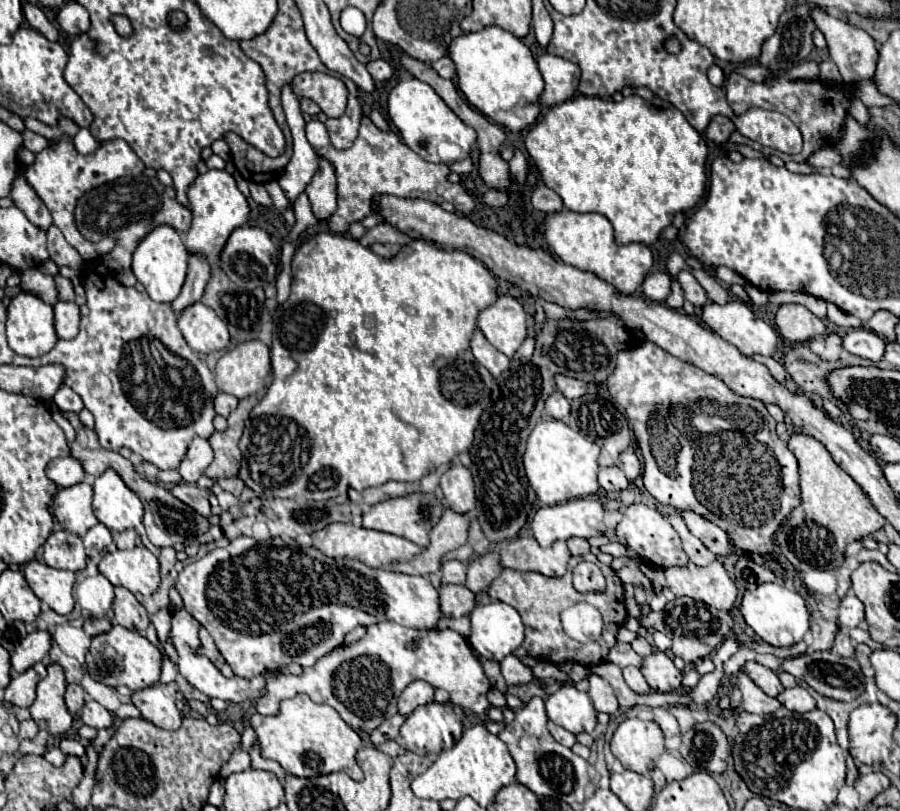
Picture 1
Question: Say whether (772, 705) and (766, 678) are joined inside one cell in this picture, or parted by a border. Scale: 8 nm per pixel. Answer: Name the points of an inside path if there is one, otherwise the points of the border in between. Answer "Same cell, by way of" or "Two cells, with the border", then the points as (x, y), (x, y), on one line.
Two cells, with the border (742, 671), (746, 672), (746, 675), (766, 695), (776, 698)

